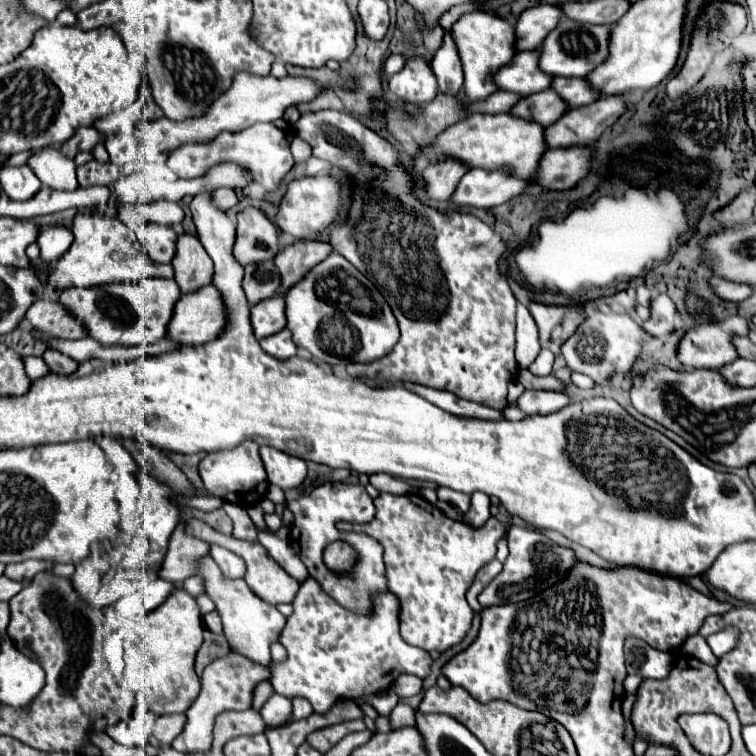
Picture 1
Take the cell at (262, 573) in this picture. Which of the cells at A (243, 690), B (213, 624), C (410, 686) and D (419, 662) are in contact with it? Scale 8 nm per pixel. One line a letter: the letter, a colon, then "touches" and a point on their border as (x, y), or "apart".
A: apart
B: apart
C: apart
D: touches (297, 592)

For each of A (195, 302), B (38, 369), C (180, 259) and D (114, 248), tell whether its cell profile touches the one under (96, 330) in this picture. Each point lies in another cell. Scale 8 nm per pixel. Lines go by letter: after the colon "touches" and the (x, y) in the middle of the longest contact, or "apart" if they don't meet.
A: touches (172, 313)
B: apart
C: touches (177, 285)
D: touches (116, 283)

